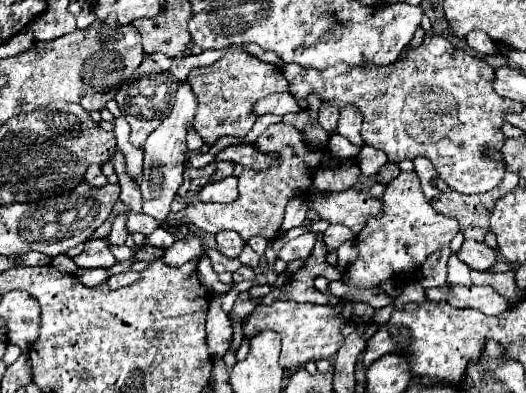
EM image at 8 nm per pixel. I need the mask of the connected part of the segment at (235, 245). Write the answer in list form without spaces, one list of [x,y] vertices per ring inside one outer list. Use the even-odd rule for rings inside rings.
[[[219,231],[215,235],[215,239],[217,239],[217,249],[225,257],[237,257],[241,253],[241,249],[245,247],[245,241],[235,231]]]

